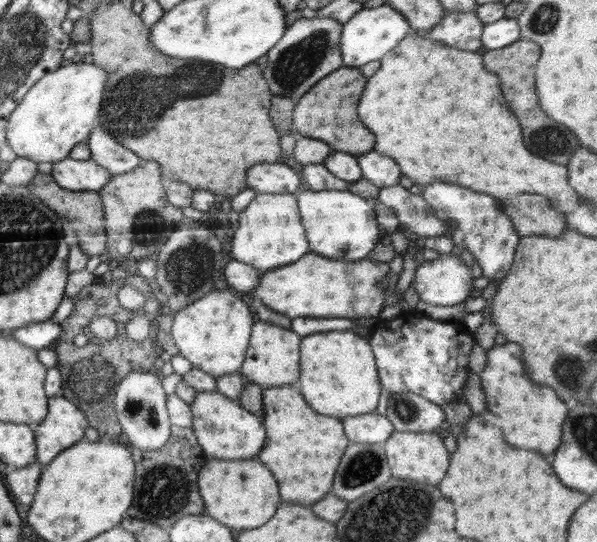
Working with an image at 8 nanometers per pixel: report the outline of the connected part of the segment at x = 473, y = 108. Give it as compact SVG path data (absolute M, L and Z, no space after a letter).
M411 31L408 33L390 52L383 54L379 60L381 62L380 68L374 73L374 76L367 78L367 83L364 89L364 94L358 102L358 116L364 122L364 126L368 130L374 132L376 136L376 152L386 154L390 158L394 158L402 170L404 176L412 178L414 183L421 185L432 184L432 182L452 182L452 184L460 184L484 194L490 194L497 199L508 198L508 196L518 196L522 193L535 194L537 196L544 196L548 198L558 210L570 212L577 206L580 199L579 194L570 186L568 178L568 170L566 166L558 166L552 162L544 162L538 164L534 162L534 156L524 148L522 144L522 128L516 120L516 116L510 112L508 102L504 100L504 94L500 92L501 82L496 74L483 68L482 52L464 51L457 47L446 46L443 42L436 42L431 36L427 36L427 31Z

